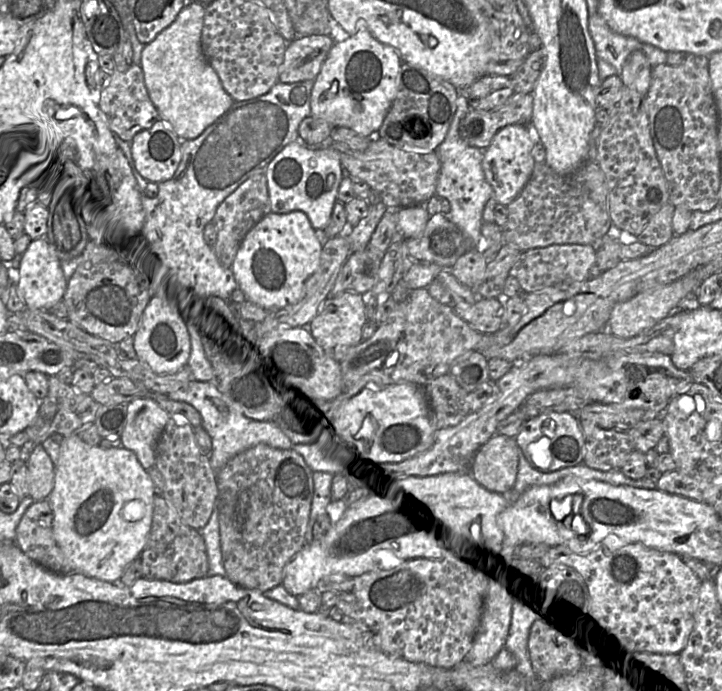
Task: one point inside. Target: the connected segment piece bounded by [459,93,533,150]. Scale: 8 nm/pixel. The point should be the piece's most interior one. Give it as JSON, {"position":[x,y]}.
{"position":[477,128]}

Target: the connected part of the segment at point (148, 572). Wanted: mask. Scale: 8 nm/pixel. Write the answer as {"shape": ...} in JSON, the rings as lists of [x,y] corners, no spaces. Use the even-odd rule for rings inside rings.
{"shape":[[[155,495],[147,542],[139,555],[142,577],[184,583],[208,575],[206,546],[200,530],[185,525],[162,495]]]}

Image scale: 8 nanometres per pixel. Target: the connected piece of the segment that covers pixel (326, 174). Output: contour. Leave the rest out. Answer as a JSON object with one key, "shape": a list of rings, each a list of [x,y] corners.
{"shape":[[[301,141],[292,142],[271,160],[264,174],[272,213],[302,211],[316,231],[324,230],[330,221],[338,189],[344,178],[343,166],[334,149],[327,146],[307,147]]]}

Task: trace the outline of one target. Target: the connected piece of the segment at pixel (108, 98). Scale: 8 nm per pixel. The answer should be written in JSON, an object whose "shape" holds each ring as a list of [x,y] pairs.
{"shape":[[[132,64],[126,71],[113,71],[110,82],[99,94],[99,109],[105,114],[111,132],[121,140],[131,143],[134,136],[151,128],[159,114],[148,95],[140,65]]]}

